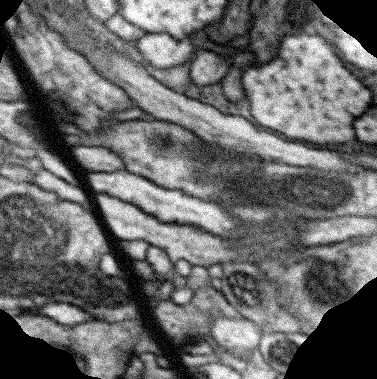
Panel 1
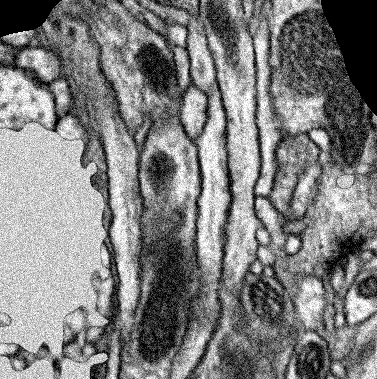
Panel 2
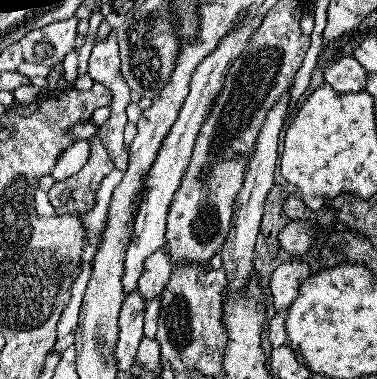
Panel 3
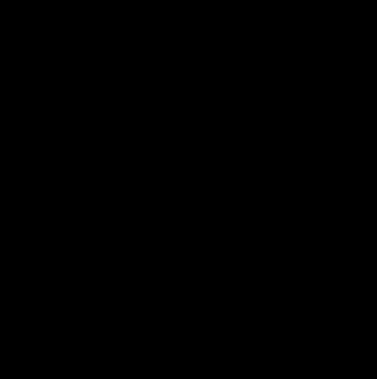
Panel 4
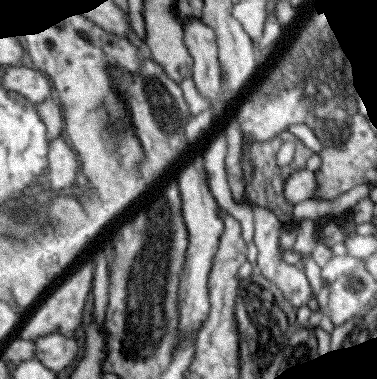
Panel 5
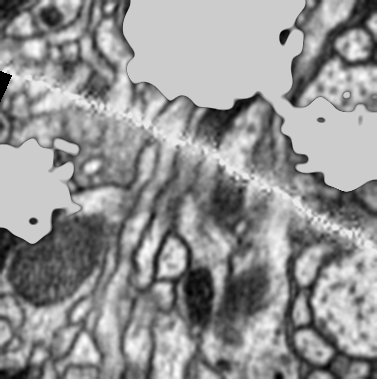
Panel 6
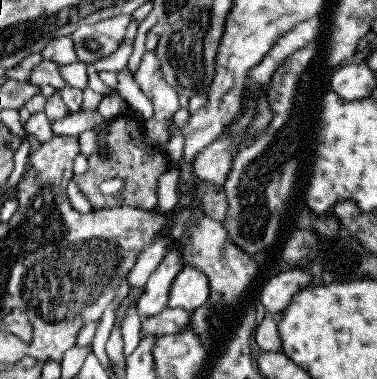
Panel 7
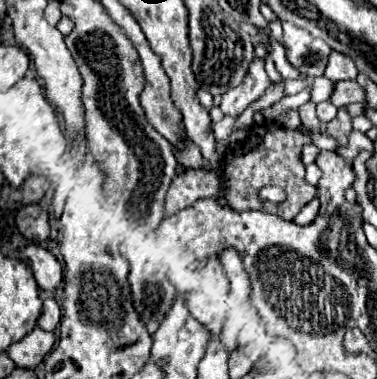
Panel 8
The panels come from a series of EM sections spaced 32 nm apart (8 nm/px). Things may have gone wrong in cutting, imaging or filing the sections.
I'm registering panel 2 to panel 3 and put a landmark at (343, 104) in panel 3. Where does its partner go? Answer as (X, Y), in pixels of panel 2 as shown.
(68, 330)

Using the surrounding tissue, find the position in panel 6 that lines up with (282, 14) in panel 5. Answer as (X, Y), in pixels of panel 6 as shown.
(55, 345)

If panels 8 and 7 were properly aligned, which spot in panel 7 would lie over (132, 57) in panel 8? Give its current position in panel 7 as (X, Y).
(284, 74)

